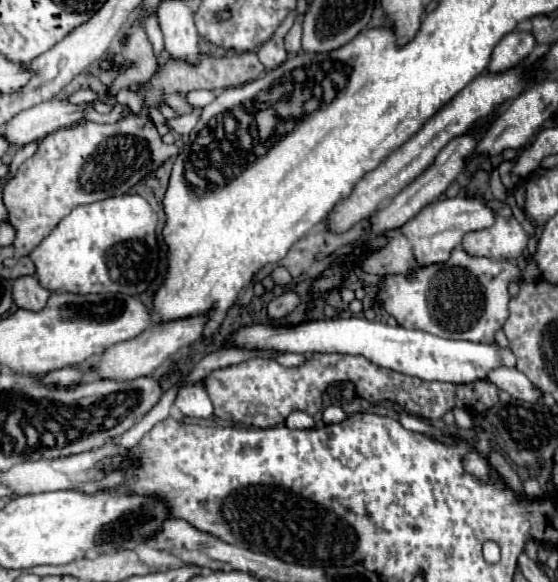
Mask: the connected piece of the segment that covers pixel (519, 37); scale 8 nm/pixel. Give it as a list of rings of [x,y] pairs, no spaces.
[[[530,32],[506,34],[506,38],[502,38],[502,42],[498,42],[498,46],[492,52],[488,72],[502,74],[502,72],[508,72],[508,70],[520,66],[528,58],[528,54],[534,50],[534,46],[536,46],[536,42]]]

